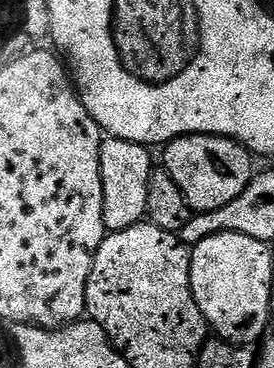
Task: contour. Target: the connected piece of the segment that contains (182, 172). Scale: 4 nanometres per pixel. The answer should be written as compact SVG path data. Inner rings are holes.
M187 134L176 138L163 147L163 169L182 188L182 196L191 204L193 211L214 212L226 208L230 200L238 200L252 183L253 155L232 138L219 138L216 134Z

